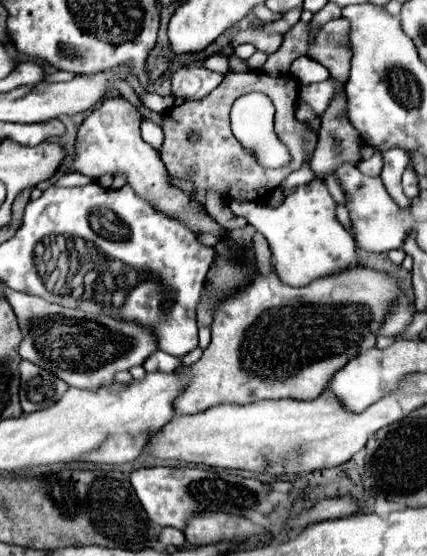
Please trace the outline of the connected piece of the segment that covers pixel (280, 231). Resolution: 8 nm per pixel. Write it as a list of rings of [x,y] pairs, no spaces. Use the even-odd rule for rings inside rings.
[[[313,180],[311,184],[299,186],[297,192],[287,196],[279,208],[269,208],[257,202],[233,202],[229,208],[237,216],[247,218],[247,222],[267,238],[275,258],[277,274],[289,286],[305,286],[311,280],[329,276],[333,272],[339,272],[341,268],[357,264],[355,240],[339,224],[335,216],[335,200],[331,198],[325,182],[321,180]]]

